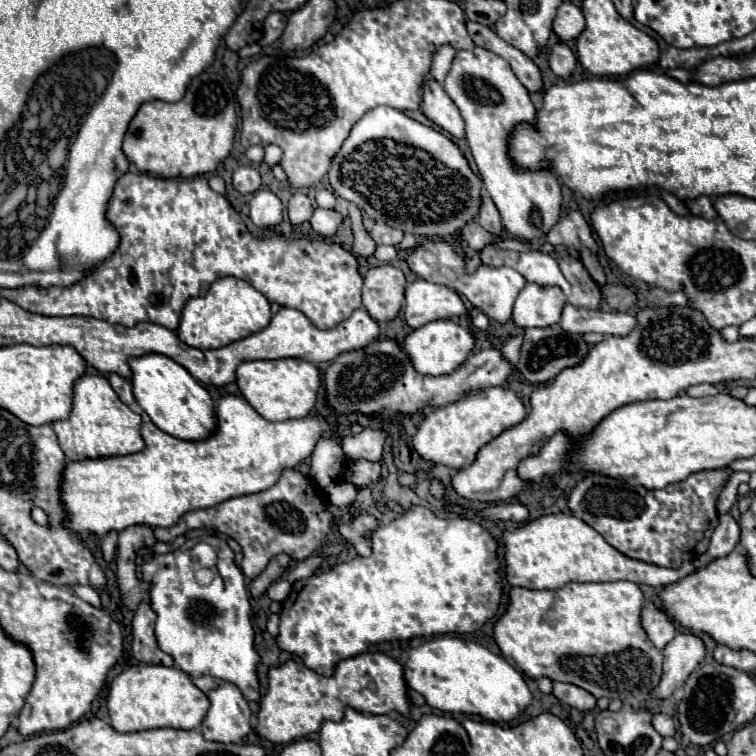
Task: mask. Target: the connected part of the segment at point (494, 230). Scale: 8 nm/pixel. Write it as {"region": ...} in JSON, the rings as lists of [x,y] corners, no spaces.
{"region":[[[484,191],[482,195],[482,209],[480,209],[480,219],[478,223],[488,231],[492,233],[494,237],[498,237],[502,233],[502,221],[500,221],[500,213],[494,205],[494,201],[490,199],[490,195]]]}

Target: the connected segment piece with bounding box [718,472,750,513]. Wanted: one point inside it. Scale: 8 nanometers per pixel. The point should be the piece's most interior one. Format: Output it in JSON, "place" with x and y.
{"place":[728,497]}

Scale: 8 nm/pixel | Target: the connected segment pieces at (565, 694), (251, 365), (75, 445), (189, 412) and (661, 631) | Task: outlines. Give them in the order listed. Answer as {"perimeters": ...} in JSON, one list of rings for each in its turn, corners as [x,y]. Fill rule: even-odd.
{"perimeters":[[[[554,681],[554,687],[552,687],[552,693],[566,705],[574,707],[574,709],[580,709],[580,711],[590,711],[596,707],[596,697],[590,695],[586,689],[578,687],[578,685],[572,685],[572,683],[560,683],[560,681]]],[[[278,359],[278,361],[246,361],[236,371],[236,383],[244,399],[268,421],[290,421],[306,417],[320,389],[318,369],[302,359]]],[[[84,375],[74,383],[74,407],[66,421],[54,421],[54,431],[60,439],[60,449],[68,461],[128,455],[144,449],[140,435],[140,415],[136,415],[126,403],[118,399],[108,379],[102,375]]],[[[142,355],[130,359],[134,397],[150,419],[172,437],[202,441],[216,431],[216,405],[208,391],[176,361],[166,355]]],[[[646,601],[642,607],[642,625],[654,643],[654,647],[664,649],[664,645],[676,635],[676,625],[670,615],[662,609],[658,601]]]]}

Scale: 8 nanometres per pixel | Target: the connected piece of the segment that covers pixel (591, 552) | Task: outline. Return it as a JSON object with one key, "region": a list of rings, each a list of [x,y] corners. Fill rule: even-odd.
{"region":[[[566,513],[544,515],[516,529],[514,533],[504,533],[504,537],[506,537],[506,573],[510,585],[514,587],[520,585],[526,589],[558,589],[572,581],[584,583],[584,581],[620,581],[620,579],[634,581],[638,585],[666,587],[696,571],[696,567],[690,561],[680,569],[666,569],[648,561],[632,559],[620,553],[610,543],[606,543],[606,539],[596,529],[586,525],[582,519]]]}

